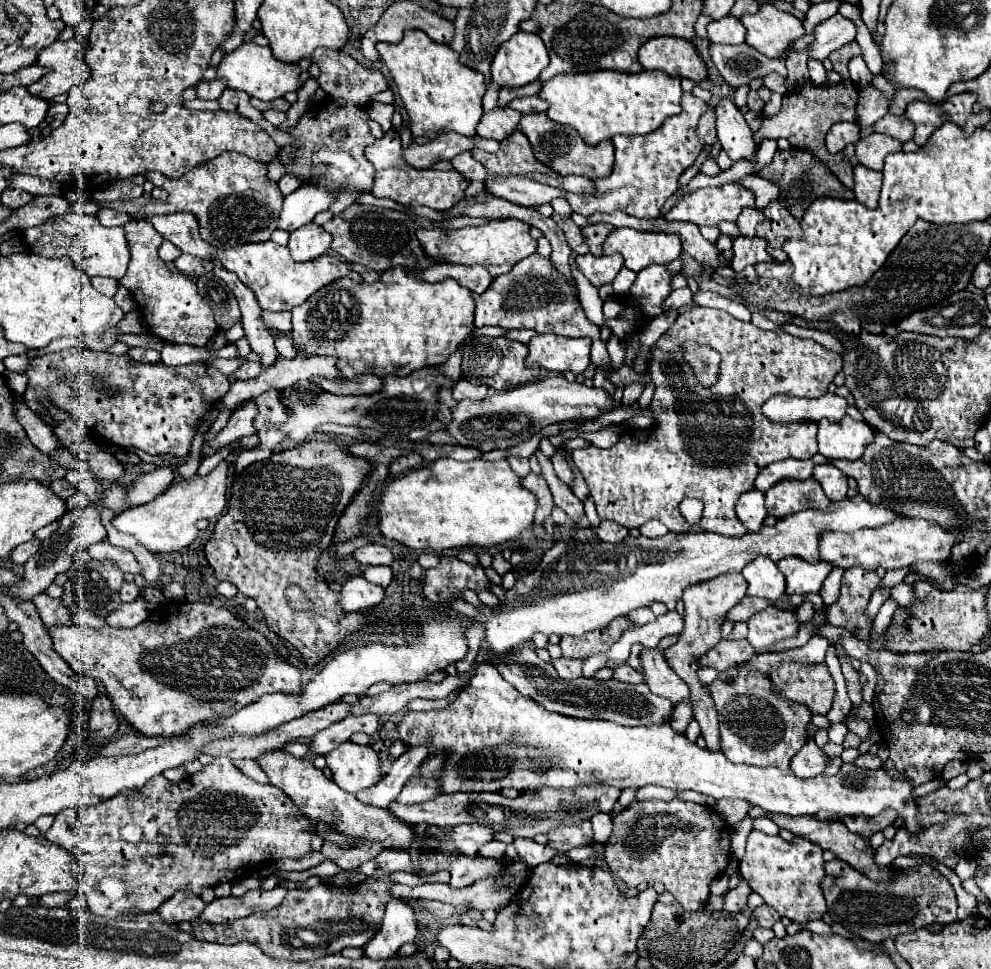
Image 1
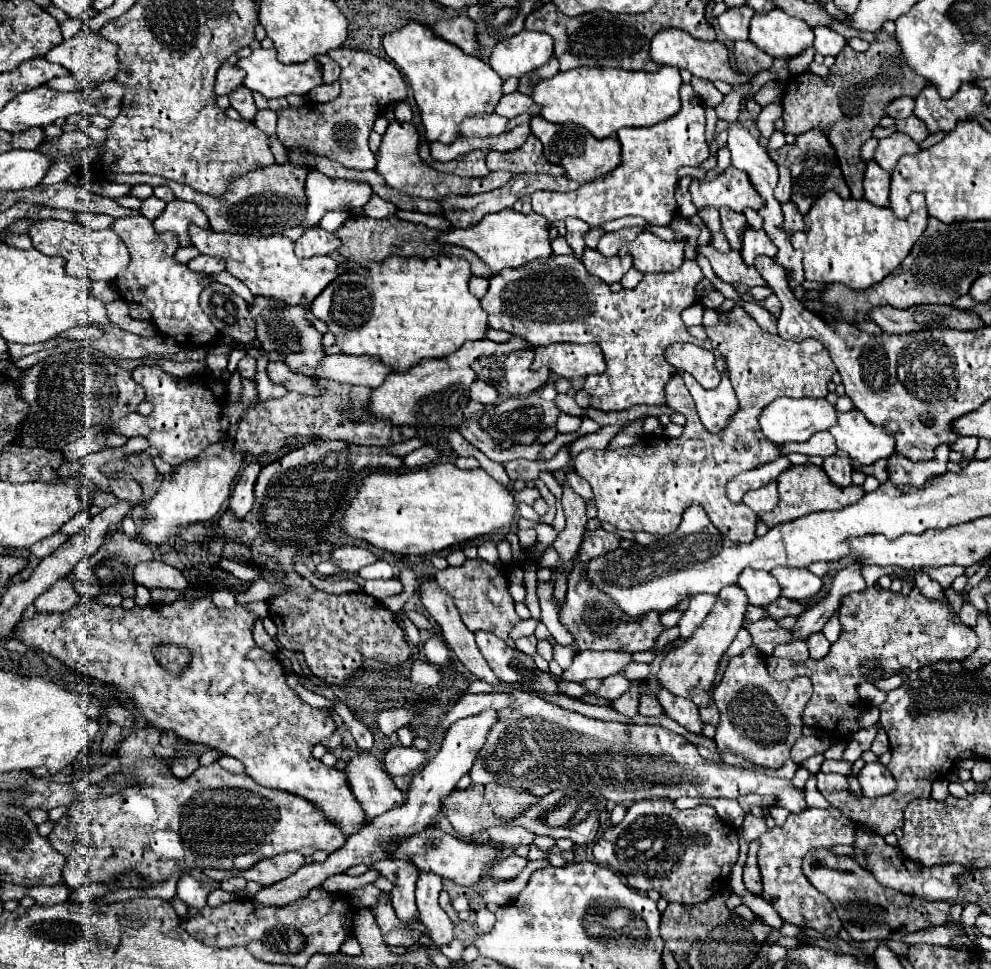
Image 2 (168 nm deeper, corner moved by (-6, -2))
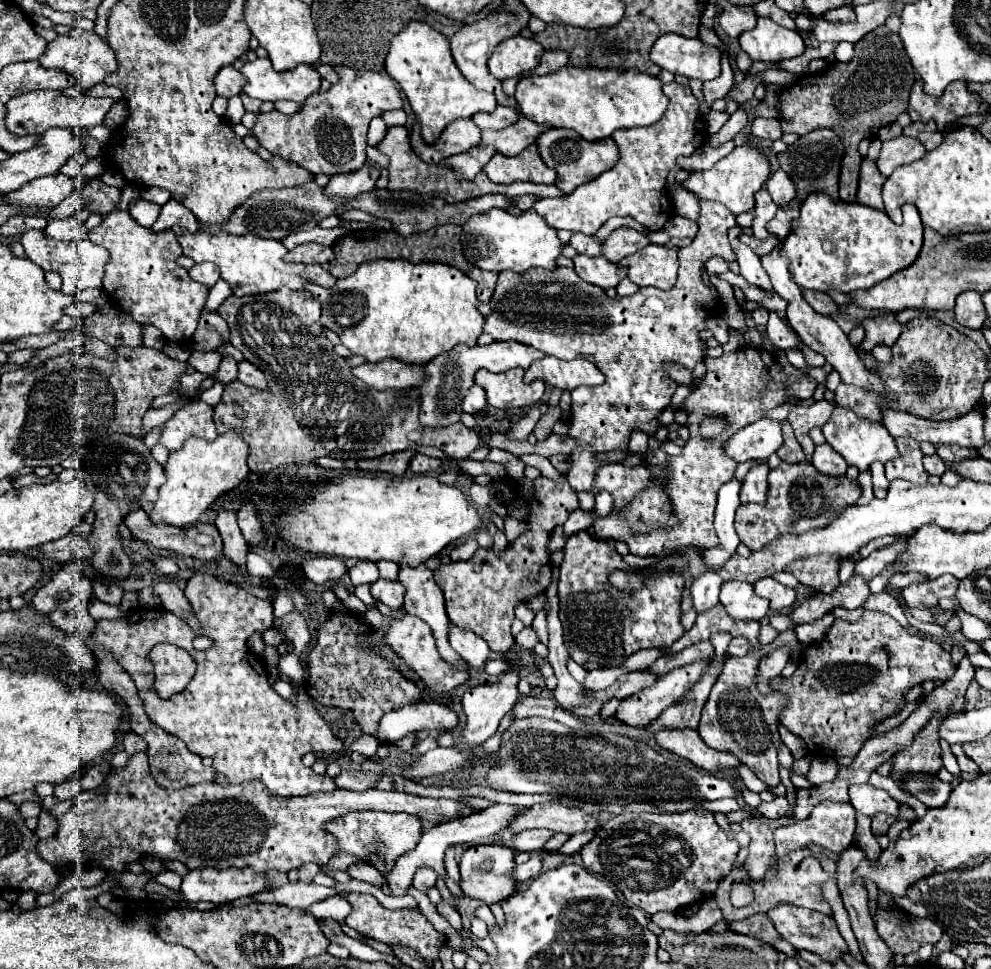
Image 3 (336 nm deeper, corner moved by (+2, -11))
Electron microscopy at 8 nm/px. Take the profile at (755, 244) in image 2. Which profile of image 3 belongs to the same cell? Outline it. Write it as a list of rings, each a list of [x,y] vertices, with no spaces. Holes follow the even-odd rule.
[[[742,234],[742,236],[740,236],[740,240],[742,240],[744,244],[748,244],[748,246],[758,254],[758,256],[768,254],[774,246],[778,246],[778,244],[780,244],[780,238],[776,238],[776,236],[768,236],[768,238],[760,240],[760,238],[754,238],[754,236],[746,236],[746,234]]]

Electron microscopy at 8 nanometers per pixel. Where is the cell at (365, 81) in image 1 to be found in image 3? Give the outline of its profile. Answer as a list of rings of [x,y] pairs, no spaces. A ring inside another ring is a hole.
[[[334,66],[340,74],[340,82],[324,94],[312,94],[302,108],[292,114],[280,114],[278,110],[259,113],[252,128],[252,136],[262,148],[294,164],[306,168],[310,174],[340,174],[358,170],[366,162],[366,132],[374,116],[382,116],[388,110],[402,108],[402,98],[396,82],[388,74],[372,70],[352,70],[346,66]]]

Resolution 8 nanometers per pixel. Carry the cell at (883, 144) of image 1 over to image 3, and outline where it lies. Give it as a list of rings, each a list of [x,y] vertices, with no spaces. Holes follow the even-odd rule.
[[[898,136],[898,138],[892,138],[882,144],[876,164],[884,176],[890,176],[898,166],[916,162],[924,154],[926,154],[926,148],[920,140],[908,138],[908,136]]]

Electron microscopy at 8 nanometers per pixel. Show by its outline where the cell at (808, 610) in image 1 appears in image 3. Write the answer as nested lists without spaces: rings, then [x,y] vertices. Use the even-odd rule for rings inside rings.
[[[762,625],[760,628],[758,640],[762,645],[767,645],[772,643],[779,634],[780,632],[778,632],[771,625]]]

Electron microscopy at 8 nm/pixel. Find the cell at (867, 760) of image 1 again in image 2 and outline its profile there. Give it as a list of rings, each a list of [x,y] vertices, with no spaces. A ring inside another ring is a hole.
[[[866,763],[864,769],[858,775],[858,781],[862,785],[862,791],[866,797],[880,797],[880,795],[888,795],[896,789],[896,781],[892,777],[892,773],[880,763]]]

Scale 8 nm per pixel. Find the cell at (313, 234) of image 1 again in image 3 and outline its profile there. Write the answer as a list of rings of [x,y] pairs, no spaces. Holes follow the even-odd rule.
[[[300,244],[284,256],[286,262],[302,262],[302,264],[326,264],[334,260],[334,252],[330,246],[322,244]]]

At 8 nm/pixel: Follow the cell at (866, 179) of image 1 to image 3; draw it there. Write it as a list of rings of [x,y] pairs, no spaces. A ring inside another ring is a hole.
[[[864,158],[862,168],[860,168],[860,184],[858,184],[858,194],[856,200],[860,204],[866,204],[876,210],[884,210],[882,204],[882,186],[886,182],[886,176],[880,174],[878,166],[874,160]]]

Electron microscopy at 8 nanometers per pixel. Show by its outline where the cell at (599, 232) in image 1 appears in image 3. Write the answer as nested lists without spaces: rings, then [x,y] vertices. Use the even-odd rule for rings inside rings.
[[[618,228],[606,238],[602,246],[602,256],[606,256],[610,262],[620,262],[628,254],[634,254],[636,250],[642,250],[648,244],[650,240],[644,234],[632,228]]]

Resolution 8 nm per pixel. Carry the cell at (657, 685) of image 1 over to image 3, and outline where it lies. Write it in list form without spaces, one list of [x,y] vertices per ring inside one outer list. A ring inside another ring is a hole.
[[[678,728],[678,730],[660,730],[654,734],[656,742],[660,748],[678,754],[680,758],[692,762],[694,766],[710,772],[710,774],[718,774],[718,772],[734,772],[738,766],[742,766],[742,762],[728,754],[728,752],[716,752],[712,748],[708,748],[700,734],[696,730],[690,728]]]

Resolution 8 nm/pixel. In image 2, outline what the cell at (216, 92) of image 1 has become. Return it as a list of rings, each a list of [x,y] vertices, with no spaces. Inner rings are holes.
[[[224,63],[218,69],[218,77],[216,77],[216,85],[214,85],[214,93],[216,95],[230,95],[244,79],[244,71]]]

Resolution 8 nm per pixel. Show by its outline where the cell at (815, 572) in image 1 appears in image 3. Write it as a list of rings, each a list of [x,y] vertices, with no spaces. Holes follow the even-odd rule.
[[[762,578],[760,582],[754,584],[754,592],[762,598],[766,598],[770,602],[770,608],[772,610],[782,610],[782,608],[788,608],[794,604],[796,600],[796,592],[794,588],[788,588],[772,578]]]

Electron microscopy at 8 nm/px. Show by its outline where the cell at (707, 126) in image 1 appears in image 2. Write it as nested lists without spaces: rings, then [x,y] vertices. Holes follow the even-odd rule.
[[[748,83],[734,87],[734,89],[724,97],[724,101],[716,107],[718,119],[722,119],[722,121],[736,121],[736,119],[738,119],[738,111],[740,111],[740,101],[746,97],[748,89],[750,89]]]

